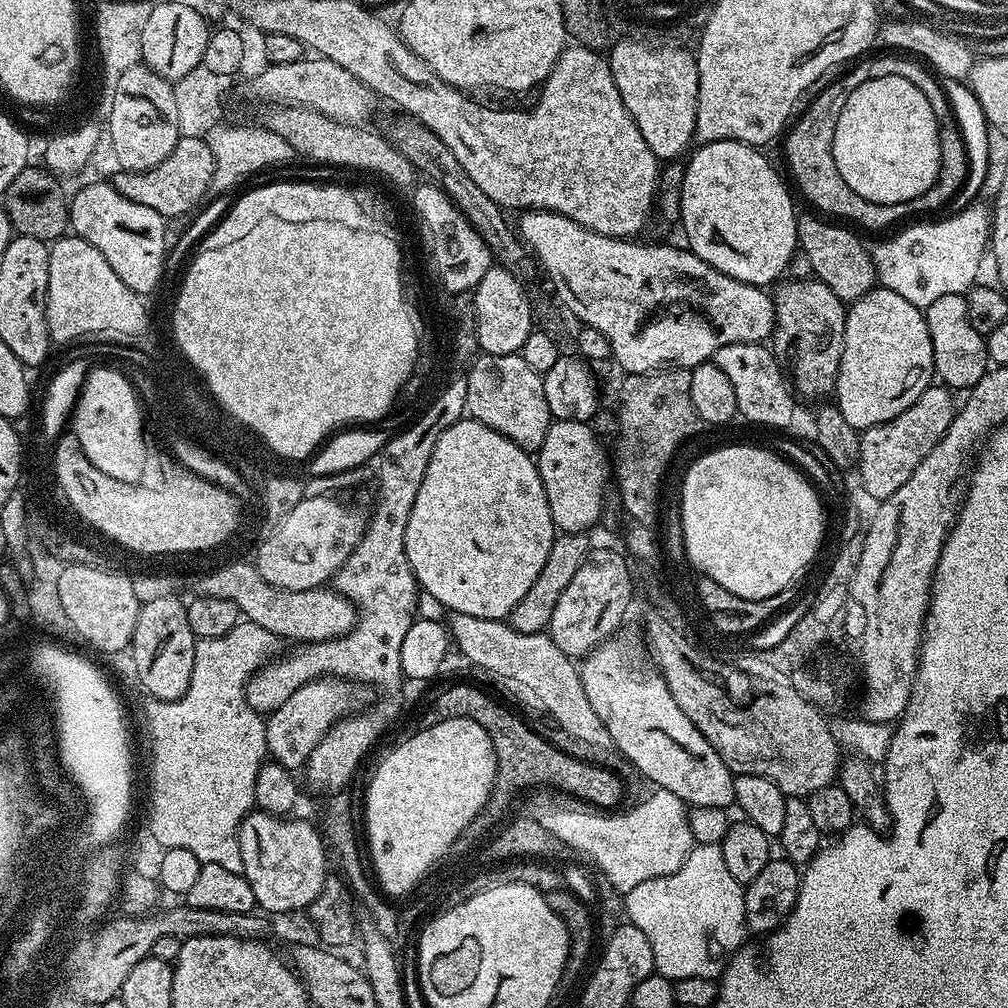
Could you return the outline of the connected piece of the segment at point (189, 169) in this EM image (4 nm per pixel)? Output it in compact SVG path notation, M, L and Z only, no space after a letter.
M181 136L170 156L158 166L145 172L121 170L111 177L110 182L116 187L118 194L130 198L130 202L150 206L165 218L187 217L203 202L204 195L212 192L215 169L213 151L205 137Z

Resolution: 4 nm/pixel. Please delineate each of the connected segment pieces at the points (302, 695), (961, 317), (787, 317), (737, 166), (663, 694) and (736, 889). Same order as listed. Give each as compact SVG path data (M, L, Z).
M320 676L306 686L294 690L282 706L267 717L266 740L273 761L289 770L303 769L318 742L338 721L365 709L372 701L373 689L369 685L346 680L343 676Z
M946 294L938 298L924 312L926 326L930 330L930 346L934 350L935 375L940 376L949 389L970 390L978 383L990 367L988 345L985 337L970 326L970 314L966 314L966 302L961 294Z
M788 278L777 283L772 301L776 307L776 327L772 330L770 347L780 361L791 387L799 395L801 392L806 399L815 402L831 397L836 390L836 376L840 372L844 349L845 301L840 300L829 286L817 278Z
M719 140L699 145L695 150L697 152L693 151L684 164L684 177L680 187L678 224L679 227L684 227L688 251L702 258L702 262L706 262L714 270L738 282L757 286L775 285L787 273L791 256L798 248L798 209L792 205L792 196L788 193L789 185L780 181L771 162L760 153L763 151L751 144L743 144L737 140Z
M613 634L604 643L597 646L579 665L582 678L582 690L586 690L586 698L590 698L590 706L594 706L594 714L606 726L608 739L616 752L632 764L637 773L644 775L657 789L664 788L676 794L685 805L692 808L723 808L727 809L736 799L732 781L734 774L722 762L718 750L710 746L708 739L682 714L678 702L674 702L674 694L660 677L660 669L650 659L641 637L620 636Z
M696 844L680 869L666 877L650 878L624 894L622 912L628 915L627 923L646 934L650 950L654 950L654 969L659 975L673 982L682 978L716 978L723 973L726 958L746 944L744 889L745 885L734 882L718 844Z

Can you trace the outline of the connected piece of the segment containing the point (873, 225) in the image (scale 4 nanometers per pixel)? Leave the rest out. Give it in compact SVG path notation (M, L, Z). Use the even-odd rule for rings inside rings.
M900 54L884 55L888 56L876 56L873 60L864 58L853 63L847 69L848 73L840 74L813 101L807 102L806 107L795 117L794 123L787 129L786 135L783 137L783 140L785 139L784 156L788 159L789 170L792 171L793 181L791 180L791 183L793 185L796 183L800 187L801 194L817 209L812 208L825 217L847 222L857 229L869 228L872 232L878 231L879 228L888 228L891 224L899 225L901 223L899 220L903 216L912 216L915 212L932 212L935 208L940 207L944 208L959 192L968 176L966 145L955 122L955 116L951 112L951 106L948 104L941 81L923 63L917 62L915 59L905 58ZM879 76L897 76L906 78L906 82L914 82L914 86L918 86L918 90L922 90L922 94L926 94L926 102L930 102L930 110L934 110L934 118L938 126L938 138L940 139L938 178L934 182L934 186L930 186L930 190L926 190L926 194L905 204L879 204L863 200L858 194L854 194L854 190L850 190L850 186L846 186L846 182L842 182L842 178L838 174L838 166L834 166L834 150L832 149L834 130L838 126L838 117L842 115L842 106L846 106L846 98L850 98L850 94L854 90L858 90L858 86L862 86L862 82L873 80Z

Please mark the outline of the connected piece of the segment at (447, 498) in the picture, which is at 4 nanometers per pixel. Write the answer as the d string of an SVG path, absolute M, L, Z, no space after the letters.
M465 418L454 426L450 426L438 438L438 446L434 446L434 454L430 454L430 466L426 466L426 478L422 478L422 486L418 486L418 498L414 498L414 510L410 510L410 522L406 530L406 558L410 558L410 566L416 575L417 585L424 588L440 604L449 608L449 613L470 614L474 618L490 617L492 620L507 621L511 612L525 597L534 580L542 571L549 557L551 544L558 535L556 523L550 514L550 502L546 498L546 490L542 486L540 471L536 469L536 461L529 453L524 452L510 438L506 438L481 420Z

